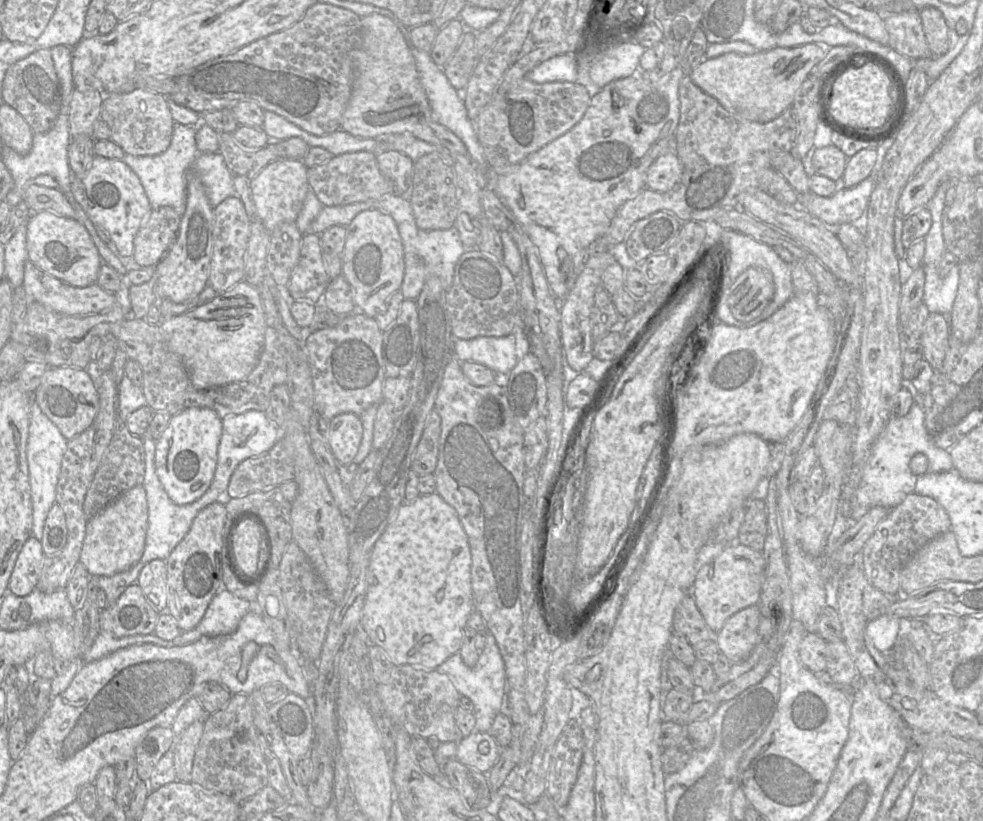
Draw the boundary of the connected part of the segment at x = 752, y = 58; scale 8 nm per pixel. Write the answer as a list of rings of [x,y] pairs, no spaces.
[[[808,43],[792,48],[776,47],[770,50],[758,51],[755,54],[745,55],[729,52],[715,58],[701,62],[690,73],[695,85],[703,92],[715,98],[726,110],[741,118],[769,122],[780,116],[793,103],[794,97],[811,70],[826,55],[826,48],[816,43]]]

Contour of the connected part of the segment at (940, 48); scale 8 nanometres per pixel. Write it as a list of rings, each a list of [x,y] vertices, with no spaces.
[[[925,7],[920,16],[932,56],[944,55],[949,49],[949,30],[943,14],[934,7]]]

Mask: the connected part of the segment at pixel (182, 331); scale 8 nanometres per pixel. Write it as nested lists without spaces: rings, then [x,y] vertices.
[[[244,281],[192,311],[162,319],[159,326],[166,345],[182,359],[197,390],[246,379],[265,343],[266,320],[259,290]]]

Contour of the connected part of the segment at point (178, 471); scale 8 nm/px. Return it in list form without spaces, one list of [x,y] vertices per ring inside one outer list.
[[[190,407],[173,415],[156,440],[156,475],[168,497],[177,505],[200,498],[210,486],[217,464],[222,418],[212,409]]]

